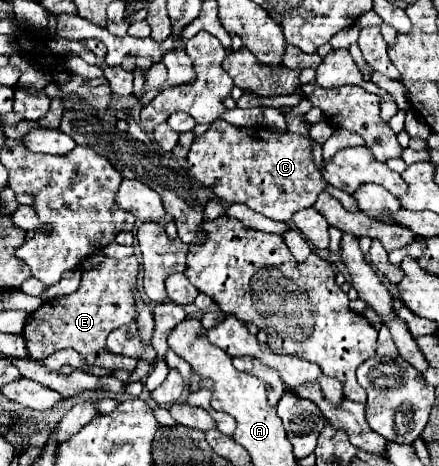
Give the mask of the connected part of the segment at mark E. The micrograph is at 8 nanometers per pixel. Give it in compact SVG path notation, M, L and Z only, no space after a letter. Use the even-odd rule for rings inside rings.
M134 255L126 259L106 257L98 267L84 273L80 289L76 293L44 301L32 315L28 315L22 329L28 357L46 359L56 351L74 349L80 355L84 355L86 363L94 367L128 369L128 371L136 369L136 359L124 355L110 355L106 349L108 333L136 319L136 309L132 301L136 275L138 275L138 259Z

